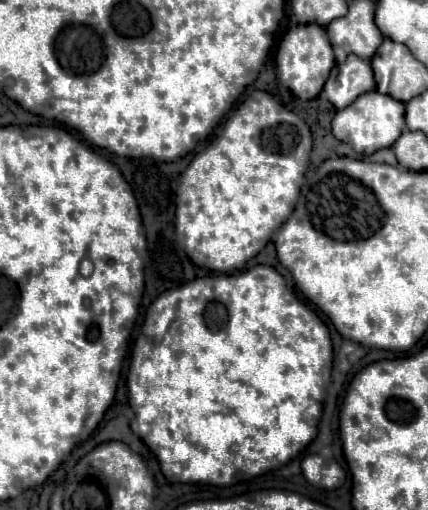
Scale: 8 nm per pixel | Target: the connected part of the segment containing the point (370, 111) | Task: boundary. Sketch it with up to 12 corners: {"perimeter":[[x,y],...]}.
{"perimeter":[[376,90],[338,110],[332,132],[358,154],[390,148],[404,104]]}

